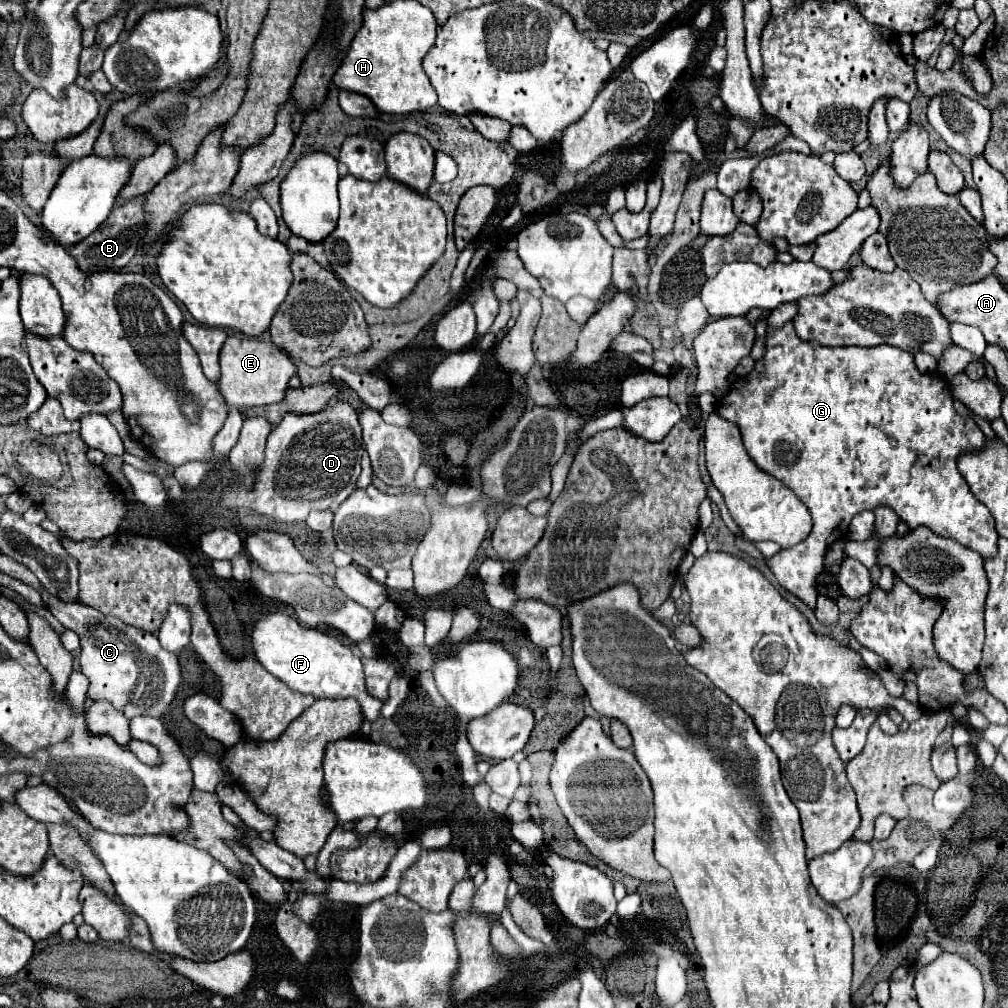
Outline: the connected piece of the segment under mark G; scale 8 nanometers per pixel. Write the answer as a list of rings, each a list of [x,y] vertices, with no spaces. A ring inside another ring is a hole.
[[[790,323],[788,327],[780,327],[780,329],[776,329],[776,331],[768,331],[768,335],[766,335],[766,353],[764,353],[764,357],[762,357],[760,361],[756,361],[756,365],[754,365],[754,369],[748,373],[748,377],[738,379],[734,385],[736,385],[736,387],[732,387],[730,393],[728,393],[724,399],[720,399],[720,403],[718,403],[718,407],[716,407],[718,415],[722,415],[724,419],[728,419],[728,421],[732,421],[732,423],[736,423],[736,425],[740,427],[740,431],[742,431],[742,441],[744,441],[744,447],[746,447],[750,459],[752,459],[762,471],[766,471],[768,475],[776,477],[776,479],[782,481],[786,487],[790,487],[790,489],[798,495],[798,499],[808,507],[808,511],[810,511],[810,515],[812,515],[814,527],[812,527],[810,535],[808,535],[800,545],[794,545],[794,547],[790,547],[790,549],[782,549],[780,553],[776,553],[773,557],[766,559],[766,562],[770,565],[770,569],[772,569],[772,573],[776,575],[778,583],[780,583],[786,591],[790,591],[790,593],[794,593],[796,597],[800,597],[811,609],[815,610],[816,606],[818,596],[816,579],[818,579],[818,575],[820,575],[822,569],[824,569],[824,567],[822,567],[824,551],[826,551],[834,541],[838,541],[840,537],[846,535],[848,525],[850,525],[850,521],[852,521],[854,515],[858,515],[858,513],[862,513],[862,511],[874,511],[874,509],[880,507],[880,505],[886,505],[886,507],[890,507],[892,511],[896,511],[898,519],[900,519],[910,531],[916,529],[916,527],[928,527],[928,529],[934,531],[936,535],[950,537],[950,539],[954,539],[956,543],[960,543],[960,545],[964,545],[964,547],[968,547],[968,549],[972,549],[972,551],[976,551],[976,553],[980,553],[984,559],[996,557],[996,553],[998,553],[998,545],[996,545],[996,543],[998,543],[998,531],[996,531],[996,527],[994,527],[994,519],[992,519],[988,507],[984,507],[984,503],[980,503],[980,501],[972,495],[972,491],[970,491],[966,479],[960,475],[960,471],[958,471],[958,467],[956,467],[958,457],[960,457],[962,453],[978,453],[978,451],[982,451],[982,449],[986,447],[986,437],[984,437],[982,429],[976,425],[974,419],[964,419],[964,417],[960,417],[960,415],[954,411],[954,399],[952,399],[952,393],[950,393],[950,387],[948,387],[946,379],[944,379],[940,373],[936,373],[936,371],[930,373],[930,375],[928,375],[928,373],[920,373],[918,367],[916,367],[916,363],[914,363],[914,355],[912,355],[912,353],[908,353],[908,351],[904,351],[904,349],[900,349],[900,347],[892,347],[892,345],[876,345],[876,347],[866,347],[866,349],[862,347],[862,349],[860,349],[860,347],[824,347],[824,345],[820,345],[820,343],[804,343],[804,341],[796,335],[796,331],[794,331],[794,327],[792,327],[792,323]]]

